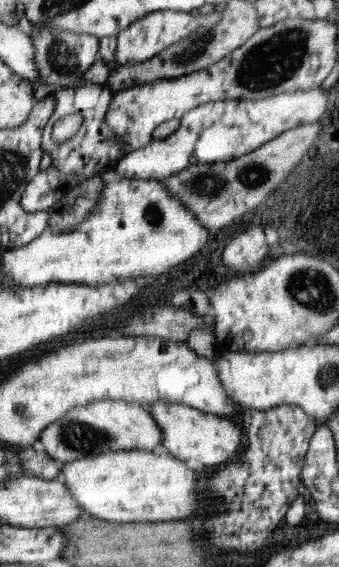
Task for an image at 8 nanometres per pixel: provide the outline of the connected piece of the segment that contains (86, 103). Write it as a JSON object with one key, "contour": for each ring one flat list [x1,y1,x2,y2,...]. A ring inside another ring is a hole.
{"contour":[[86,83,82,86,71,86,56,92,50,92,48,96,53,96,57,101,57,108,51,120,44,126,44,135,42,140,42,148,48,151,52,157,52,165,57,170,61,170,67,178,92,178,99,175,104,168,111,168,122,160,124,154,124,144,114,136,114,130,110,130,110,126,106,124,106,112,111,104,114,94,104,84],[78,114,82,117,82,124,78,128,78,132,70,139,56,143,52,139,52,126,65,115]]}

